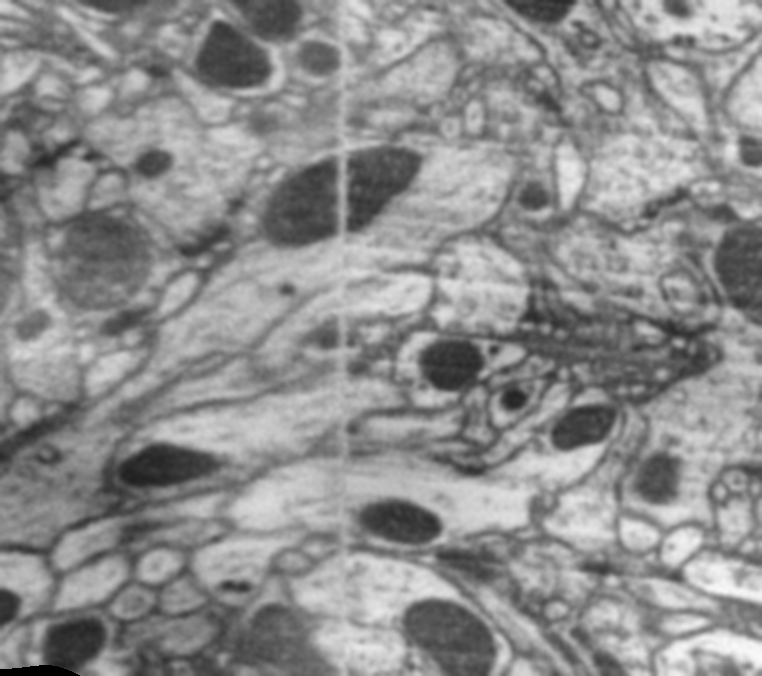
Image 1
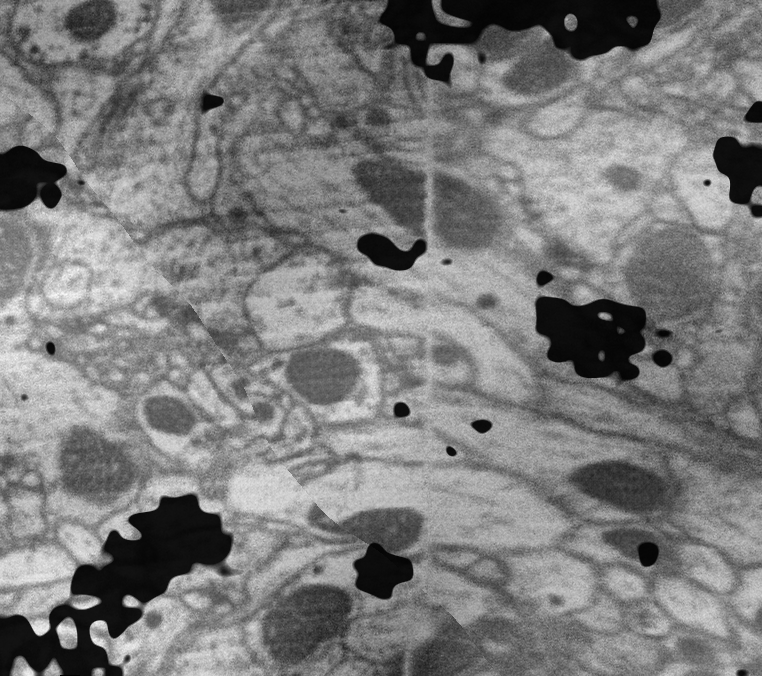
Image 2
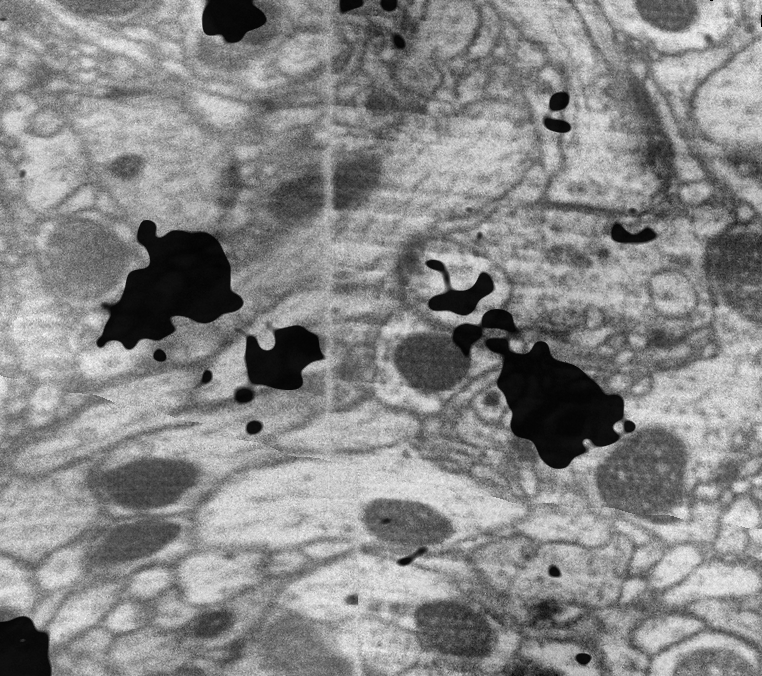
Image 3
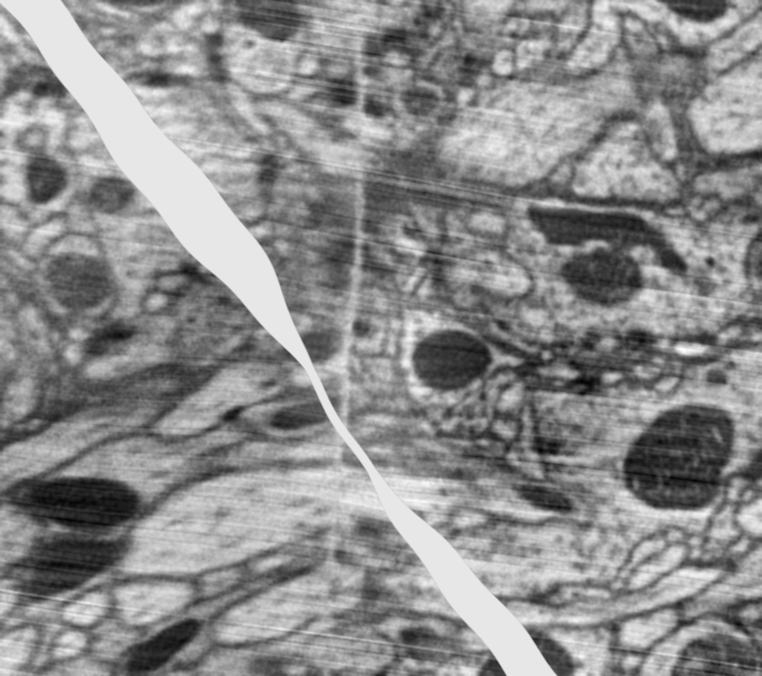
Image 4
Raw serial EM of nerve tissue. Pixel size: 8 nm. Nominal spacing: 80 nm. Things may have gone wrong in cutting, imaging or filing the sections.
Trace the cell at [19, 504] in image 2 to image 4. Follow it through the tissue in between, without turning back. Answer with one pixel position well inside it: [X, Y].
[724, 532]

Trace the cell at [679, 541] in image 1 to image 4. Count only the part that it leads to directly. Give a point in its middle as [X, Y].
[677, 556]

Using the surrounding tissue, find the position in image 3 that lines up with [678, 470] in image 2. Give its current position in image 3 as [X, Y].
[107, 461]

